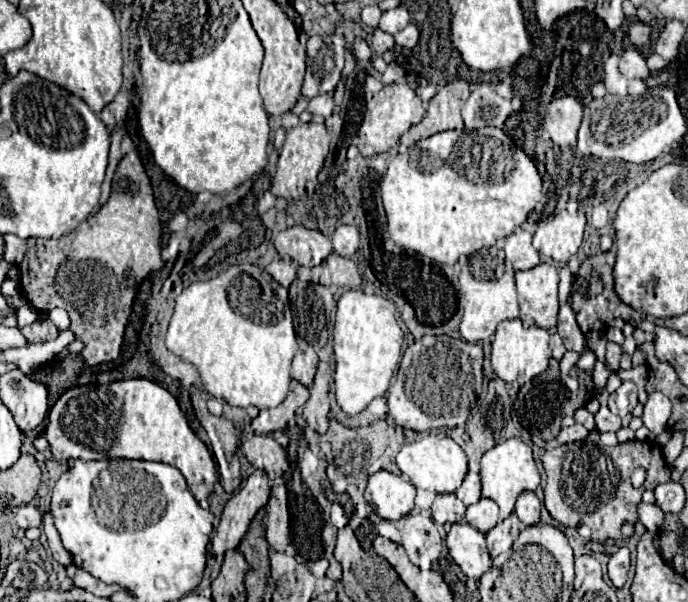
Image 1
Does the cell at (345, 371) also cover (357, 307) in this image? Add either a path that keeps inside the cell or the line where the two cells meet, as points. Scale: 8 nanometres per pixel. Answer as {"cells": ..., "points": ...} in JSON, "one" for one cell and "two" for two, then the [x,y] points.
{"cells":"one","points":[[352,368],[365,334]]}

